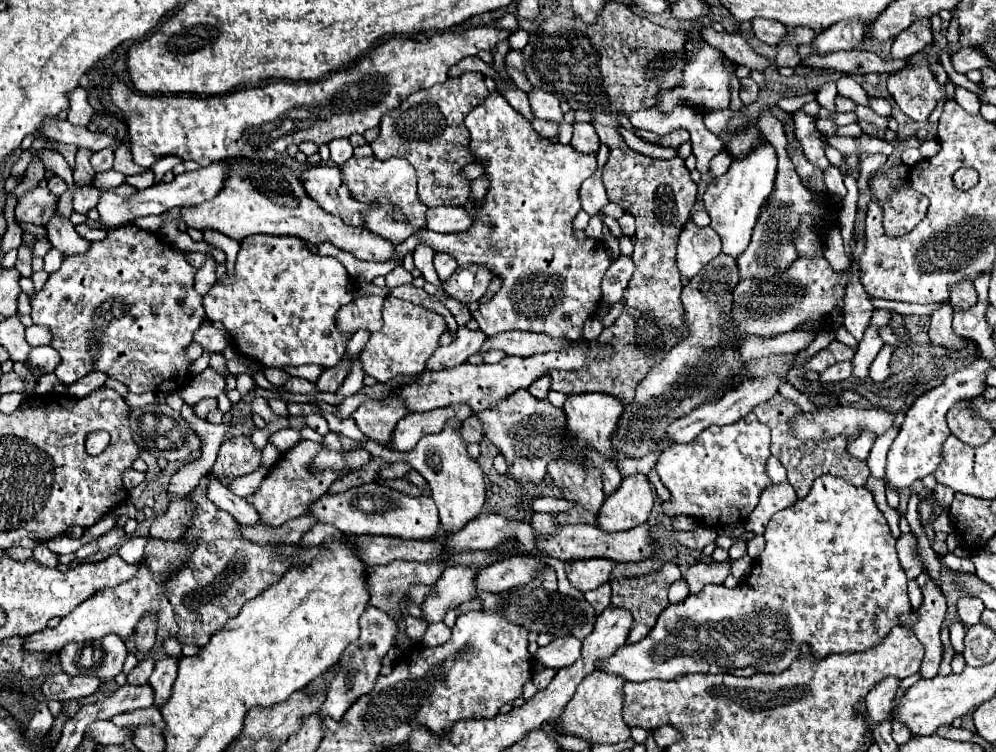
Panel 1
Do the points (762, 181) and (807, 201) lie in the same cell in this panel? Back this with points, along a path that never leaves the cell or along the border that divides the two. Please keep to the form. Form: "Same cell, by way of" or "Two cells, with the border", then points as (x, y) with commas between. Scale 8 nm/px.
Two cells, with the border (764, 137), (775, 145), (778, 158), (777, 177), (775, 180), (775, 187), (773, 193), (770, 196), (770, 199)

